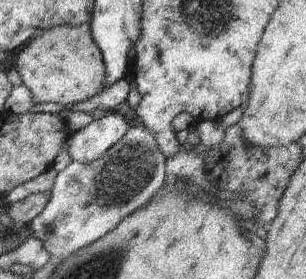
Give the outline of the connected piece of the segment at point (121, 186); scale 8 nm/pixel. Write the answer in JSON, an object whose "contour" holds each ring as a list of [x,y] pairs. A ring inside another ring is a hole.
{"contour":[[[143,125],[131,126],[127,134],[104,152],[101,158],[87,164],[73,161],[57,173],[53,188],[49,192],[47,206],[30,222],[29,230],[33,237],[43,243],[51,256],[61,258],[70,256],[73,252],[109,234],[111,230],[115,230],[126,216],[147,204],[155,196],[155,192],[163,186],[167,176],[166,166],[166,156],[159,150],[155,136]]]}

